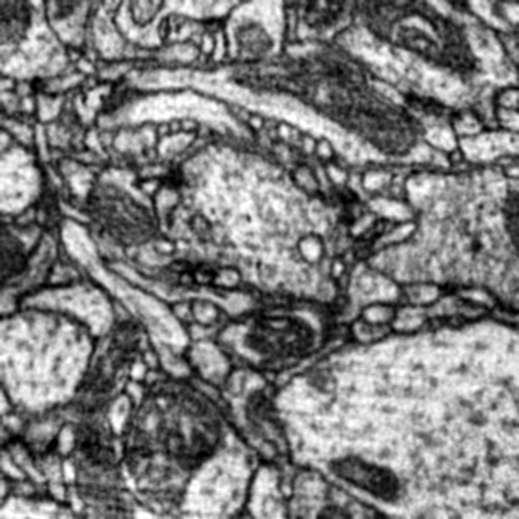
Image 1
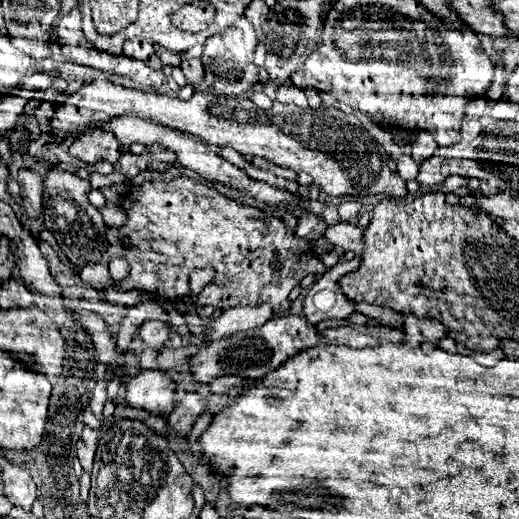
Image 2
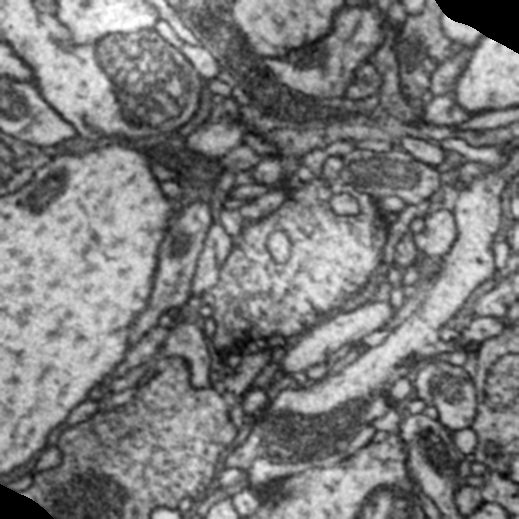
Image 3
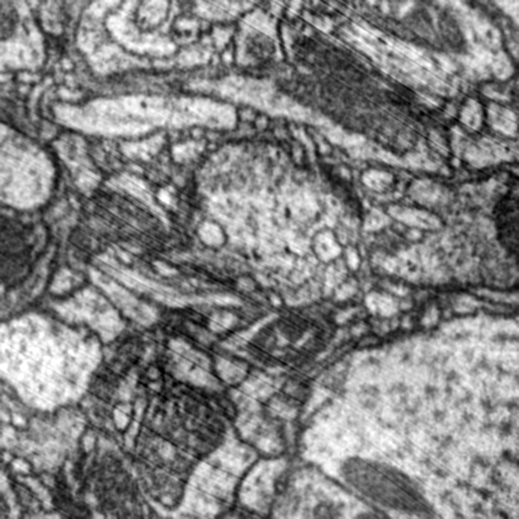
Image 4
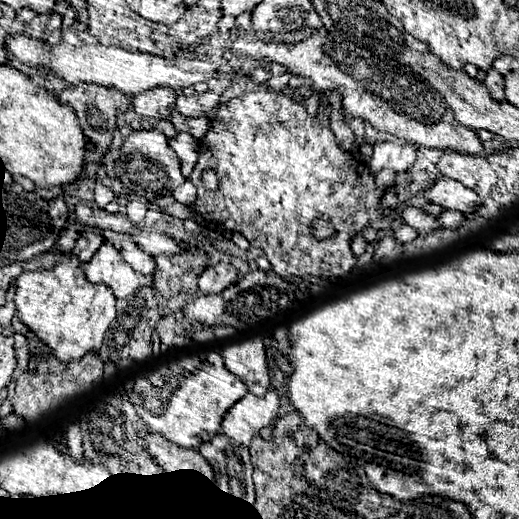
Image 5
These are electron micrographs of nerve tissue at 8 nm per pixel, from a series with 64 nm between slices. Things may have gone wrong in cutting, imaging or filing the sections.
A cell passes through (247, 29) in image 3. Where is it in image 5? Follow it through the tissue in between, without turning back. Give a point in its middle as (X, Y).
(61, 306)

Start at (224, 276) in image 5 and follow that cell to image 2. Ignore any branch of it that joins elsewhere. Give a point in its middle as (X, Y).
(157, 334)

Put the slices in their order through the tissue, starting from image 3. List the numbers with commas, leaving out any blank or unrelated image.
3, 2, 1, 4, 5

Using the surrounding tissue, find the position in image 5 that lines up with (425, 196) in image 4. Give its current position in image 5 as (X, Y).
(450, 172)

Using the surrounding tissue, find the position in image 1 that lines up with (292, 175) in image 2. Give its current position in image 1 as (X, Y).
(310, 142)

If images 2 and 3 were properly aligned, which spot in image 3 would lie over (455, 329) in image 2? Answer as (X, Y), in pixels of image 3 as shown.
(95, 428)

